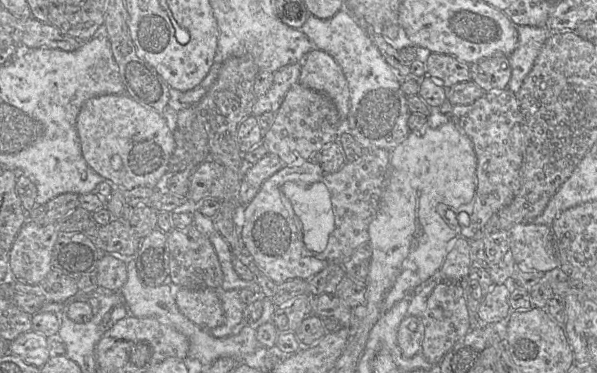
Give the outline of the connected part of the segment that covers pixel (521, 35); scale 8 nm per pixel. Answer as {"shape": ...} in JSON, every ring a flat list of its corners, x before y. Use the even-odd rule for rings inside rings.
{"shape":[[521,25,517,27,517,32,518,44,508,56,511,67,508,88,515,94,520,90,539,52,551,35,551,31,545,26]]}

